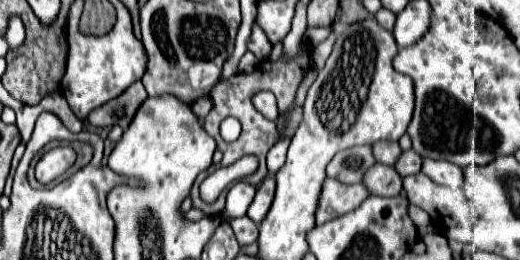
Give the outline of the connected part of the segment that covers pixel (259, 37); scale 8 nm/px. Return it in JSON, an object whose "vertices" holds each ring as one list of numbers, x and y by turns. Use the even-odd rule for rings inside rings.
{"vertices":[[253,23,251,27,251,37,249,37,247,47,260,61,267,60,271,53,271,43,267,41,263,29,259,29,257,23]]}

